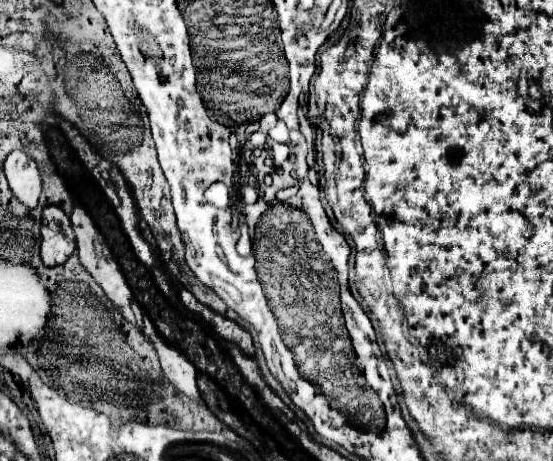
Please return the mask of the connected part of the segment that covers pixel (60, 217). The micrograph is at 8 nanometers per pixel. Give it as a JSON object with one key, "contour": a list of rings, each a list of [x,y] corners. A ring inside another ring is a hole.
{"contour":[[[57,205],[45,207],[43,217],[45,217],[45,225],[41,229],[43,233],[41,259],[49,267],[63,265],[67,257],[75,251],[75,235],[69,217]]]}

